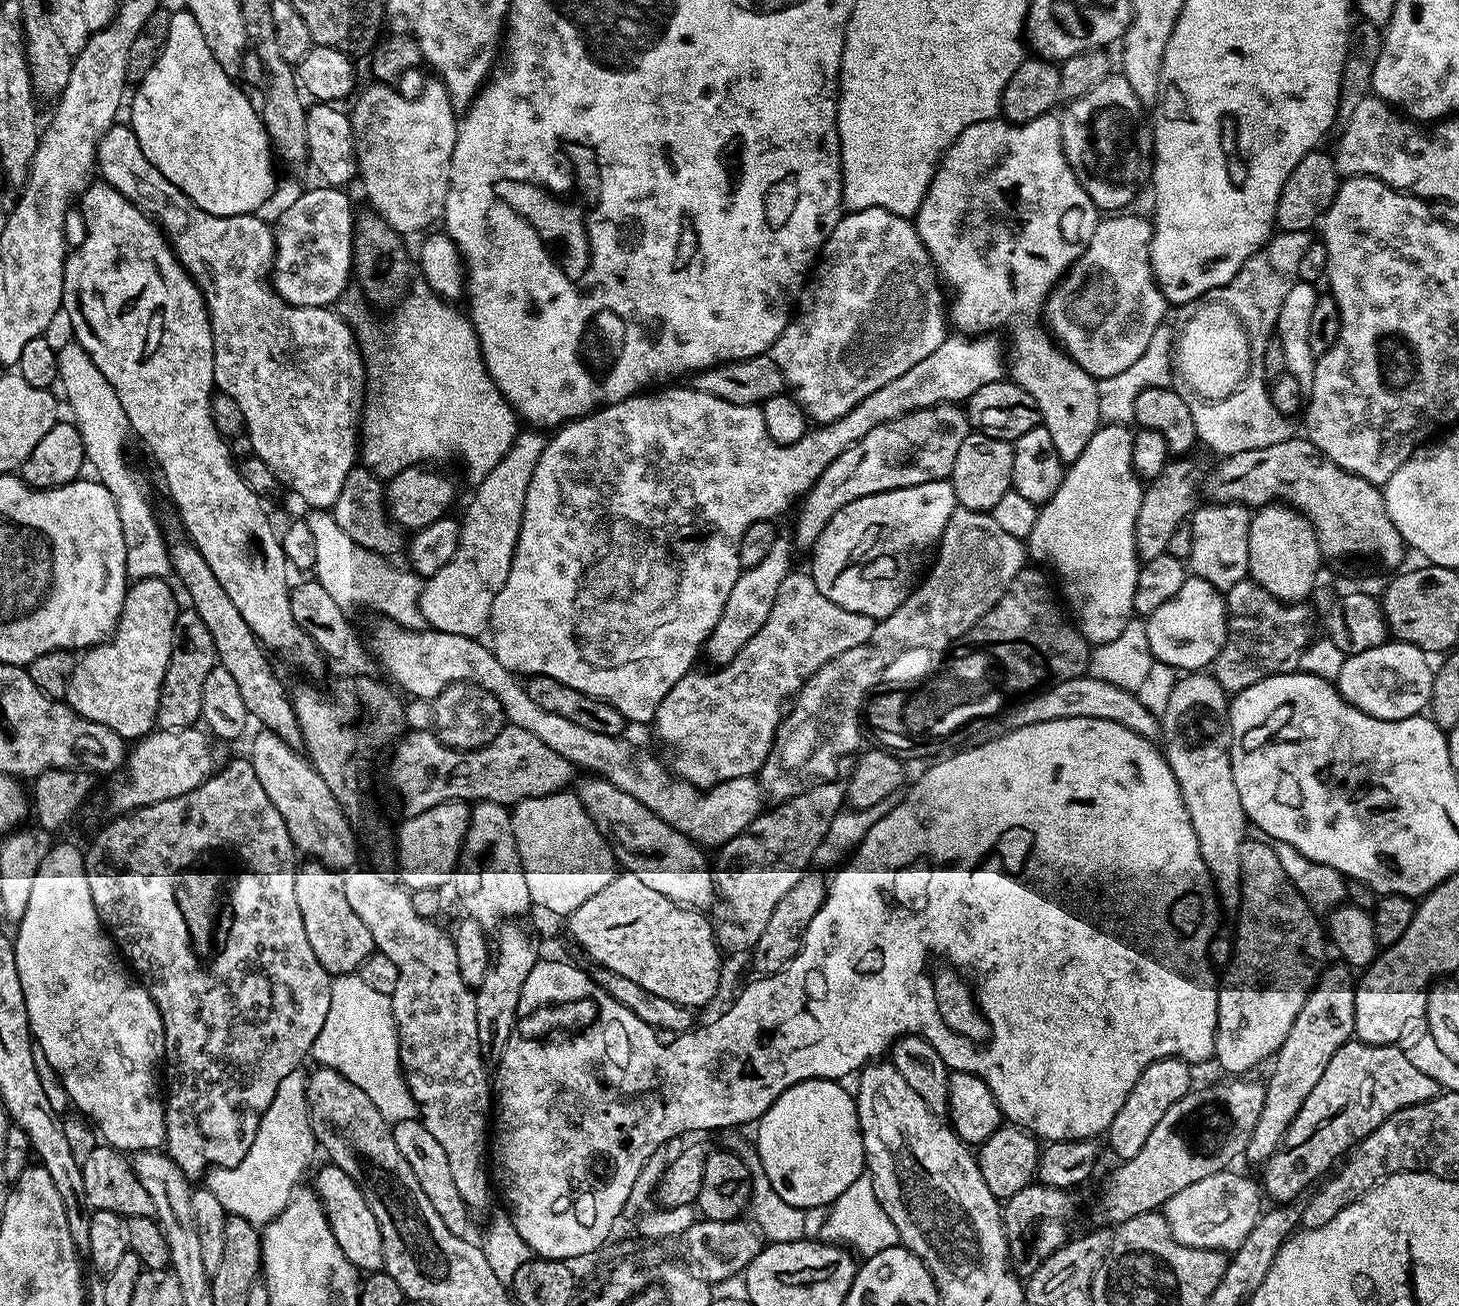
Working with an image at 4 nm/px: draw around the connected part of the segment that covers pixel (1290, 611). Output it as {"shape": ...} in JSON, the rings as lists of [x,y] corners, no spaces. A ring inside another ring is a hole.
{"shape":[[[1252,579],[1233,586],[1226,594],[1228,606],[1228,633],[1222,650],[1214,661],[1214,675],[1219,684],[1224,685],[1225,693],[1232,694],[1246,690],[1271,676],[1281,676],[1299,669],[1299,659],[1309,645],[1312,634],[1312,616],[1308,613],[1307,603],[1284,603],[1268,593]]]}

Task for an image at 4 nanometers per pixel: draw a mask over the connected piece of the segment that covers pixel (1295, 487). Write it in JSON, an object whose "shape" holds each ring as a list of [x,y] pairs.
{"shape":[[[1307,438],[1280,440],[1245,452],[1233,451],[1231,455],[1205,475],[1202,485],[1205,501],[1242,504],[1249,510],[1277,502],[1294,508],[1311,522],[1321,553],[1328,548],[1406,548],[1394,522],[1390,522],[1383,491],[1339,468]]]}

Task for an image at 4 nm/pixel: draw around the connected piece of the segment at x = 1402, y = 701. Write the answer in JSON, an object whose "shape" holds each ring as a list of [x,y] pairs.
{"shape":[[[1385,642],[1374,650],[1344,657],[1341,673],[1334,681],[1337,692],[1352,707],[1379,720],[1401,720],[1421,715],[1432,699],[1434,668],[1428,665],[1429,657],[1416,645],[1403,642]]]}

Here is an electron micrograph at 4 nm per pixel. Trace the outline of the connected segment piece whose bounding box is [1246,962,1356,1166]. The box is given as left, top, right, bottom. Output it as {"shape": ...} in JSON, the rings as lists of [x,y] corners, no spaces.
{"shape":[[[1343,962],[1329,963],[1321,971],[1311,992],[1309,992],[1302,1010],[1298,1010],[1298,1018],[1294,1018],[1294,1026],[1290,1026],[1290,1034],[1276,1051],[1272,1073],[1264,1084],[1264,1101],[1262,1114],[1258,1114],[1258,1126],[1254,1126],[1254,1134],[1250,1134],[1246,1160],[1257,1166],[1263,1166],[1280,1148],[1290,1122],[1302,1110],[1302,1102],[1318,1086],[1318,1078],[1326,1074],[1326,1066],[1330,1066],[1330,1058],[1338,1054],[1343,1044],[1347,1044],[1354,1036],[1354,998],[1356,984],[1353,969]]]}

